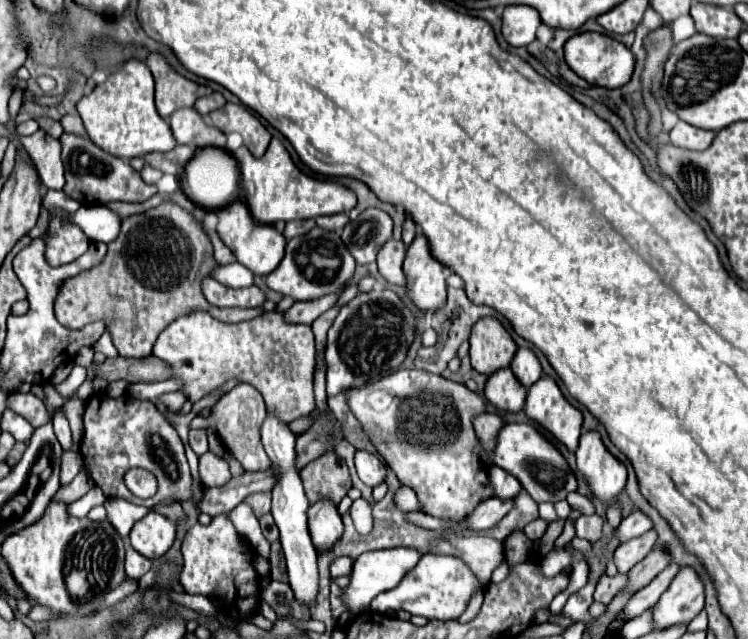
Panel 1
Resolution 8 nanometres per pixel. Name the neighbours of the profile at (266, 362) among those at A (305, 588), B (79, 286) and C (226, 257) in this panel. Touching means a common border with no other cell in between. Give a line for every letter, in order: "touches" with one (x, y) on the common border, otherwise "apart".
A: touches (278, 418)
B: touches (202, 311)
C: apart

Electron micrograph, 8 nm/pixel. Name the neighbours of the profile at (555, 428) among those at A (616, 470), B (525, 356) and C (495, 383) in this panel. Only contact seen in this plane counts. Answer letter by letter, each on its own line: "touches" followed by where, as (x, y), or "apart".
A: touches (578, 441)
B: touches (535, 382)
C: touches (525, 399)

